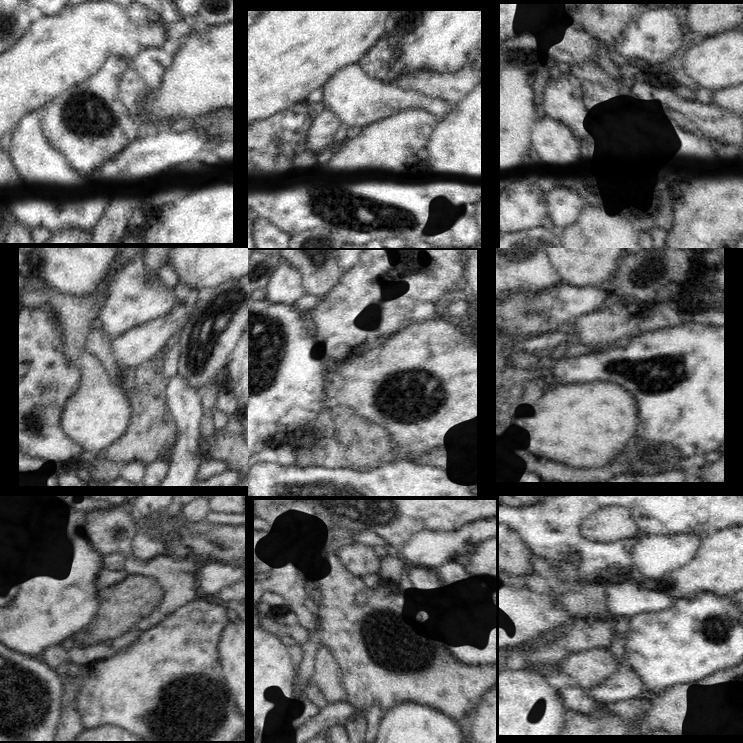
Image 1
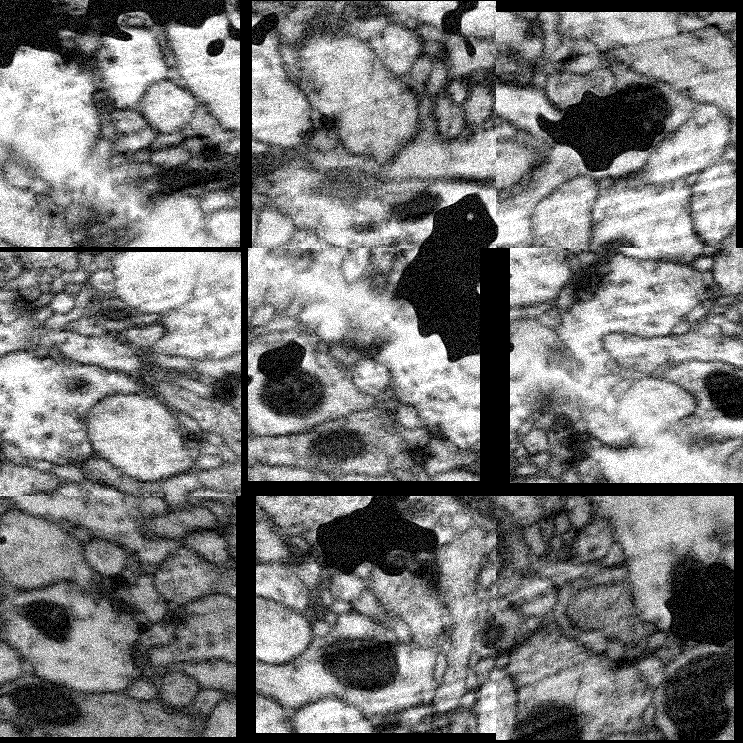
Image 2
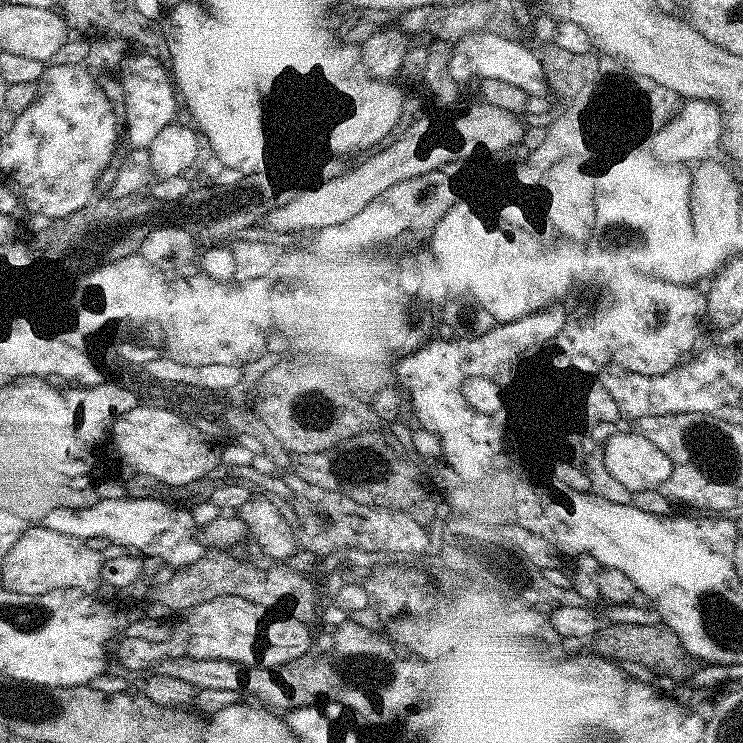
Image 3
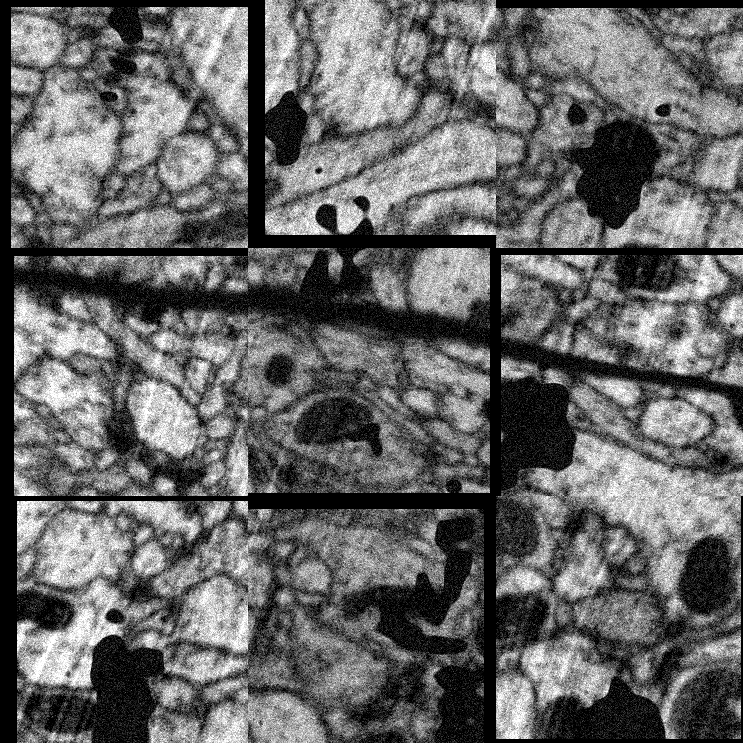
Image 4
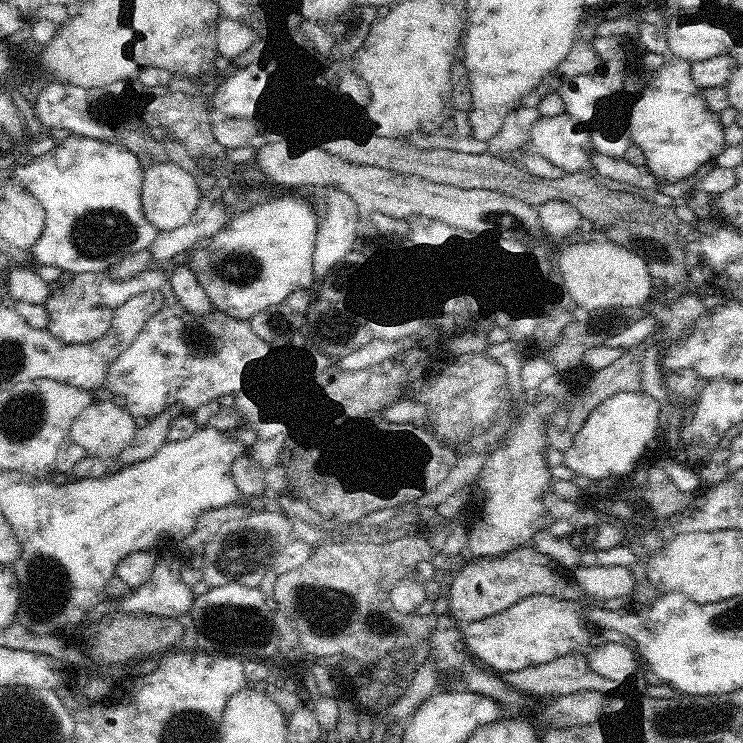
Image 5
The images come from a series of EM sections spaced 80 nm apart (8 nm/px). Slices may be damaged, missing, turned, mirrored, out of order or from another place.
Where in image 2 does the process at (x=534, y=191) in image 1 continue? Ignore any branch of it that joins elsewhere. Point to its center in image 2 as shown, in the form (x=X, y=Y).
(x=228, y=226)

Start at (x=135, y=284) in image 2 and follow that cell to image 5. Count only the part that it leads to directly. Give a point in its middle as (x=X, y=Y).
(x=596, y=275)

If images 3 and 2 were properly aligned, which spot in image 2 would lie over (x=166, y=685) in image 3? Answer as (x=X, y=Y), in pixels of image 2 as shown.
(x=176, y=689)

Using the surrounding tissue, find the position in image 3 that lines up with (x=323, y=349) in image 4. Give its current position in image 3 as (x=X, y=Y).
(x=352, y=389)

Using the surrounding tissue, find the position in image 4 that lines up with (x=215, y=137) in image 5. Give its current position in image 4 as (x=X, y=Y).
(x=519, y=153)

